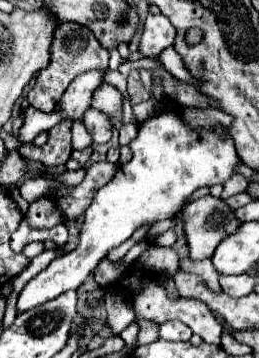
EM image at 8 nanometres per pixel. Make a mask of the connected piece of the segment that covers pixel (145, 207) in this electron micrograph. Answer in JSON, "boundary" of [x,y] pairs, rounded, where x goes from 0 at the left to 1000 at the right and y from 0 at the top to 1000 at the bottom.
{"boundary":[[[676,282],[629,293],[606,321],[552,338],[529,383],[498,399],[514,444],[452,472],[436,506],[367,539],[351,578],[328,589],[305,684],[274,707],[205,723],[174,757],[97,796],[66,841],[66,869],[127,863],[266,807],[305,807],[313,791],[359,768],[375,735],[398,729],[429,696],[483,679],[537,634],[676,606],[761,528],[861,517],[907,489],[907,466],[938,461],[938,450],[907,427],[900,388],[884,377],[861,383],[861,372],[861,349],[745,360]]]}

